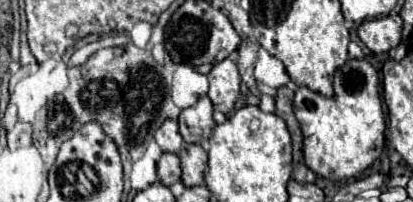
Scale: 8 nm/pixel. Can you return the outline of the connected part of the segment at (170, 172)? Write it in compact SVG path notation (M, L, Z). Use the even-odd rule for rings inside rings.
M162 154L158 160L158 178L164 186L172 186L180 180L180 158L176 154Z

